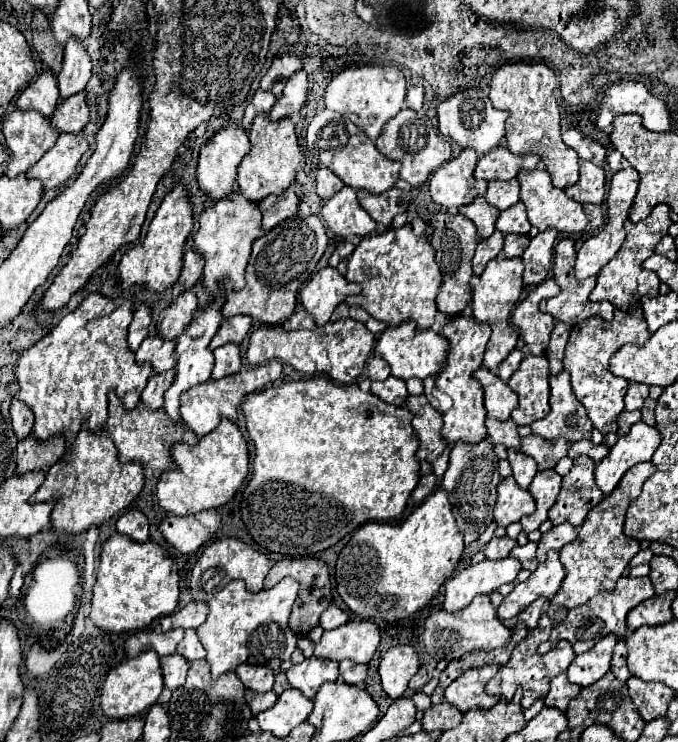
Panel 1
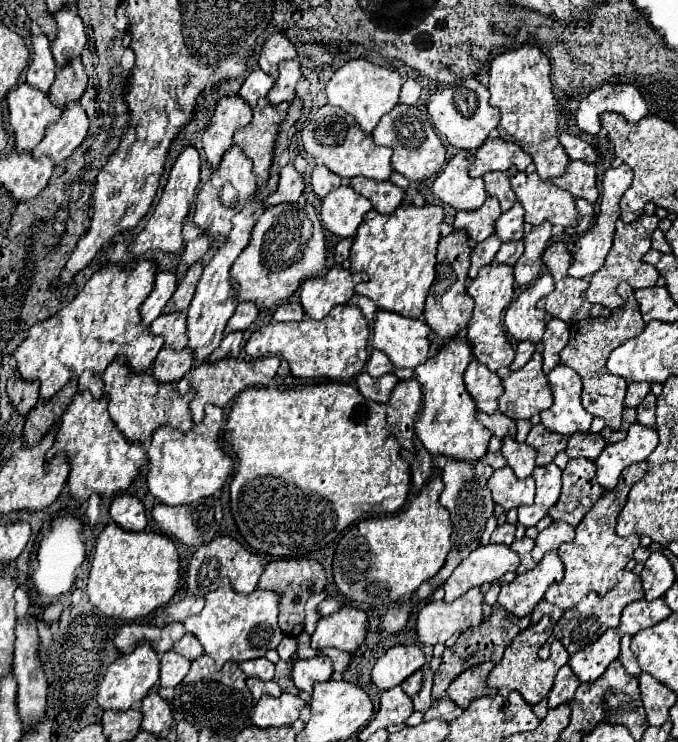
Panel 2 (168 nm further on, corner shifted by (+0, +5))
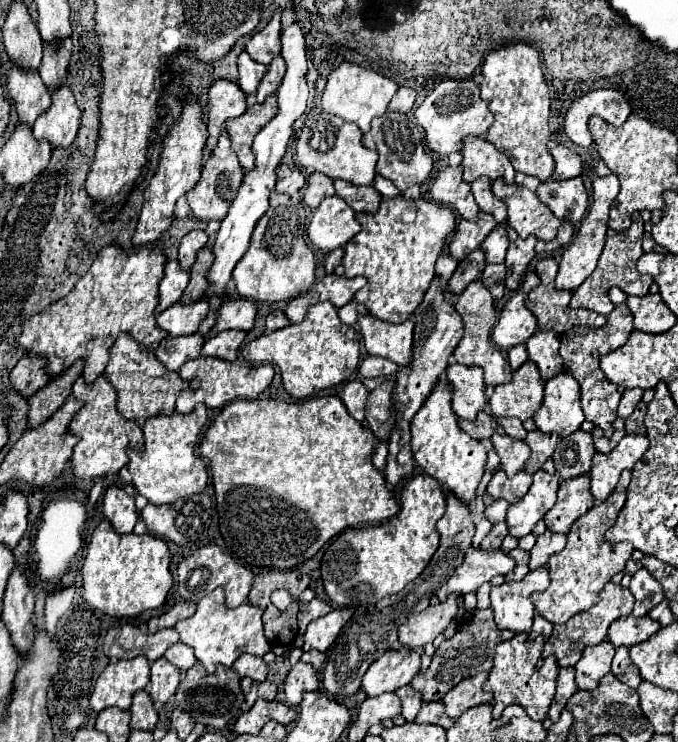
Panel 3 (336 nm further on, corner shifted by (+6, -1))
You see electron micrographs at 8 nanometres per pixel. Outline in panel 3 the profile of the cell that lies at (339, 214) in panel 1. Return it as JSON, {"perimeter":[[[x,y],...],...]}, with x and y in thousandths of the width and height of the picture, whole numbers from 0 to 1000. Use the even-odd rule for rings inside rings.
{"perimeter":[[[485,264],[465,283],[456,302],[456,323],[473,337],[494,337],[509,332],[529,313],[529,299],[518,278],[500,264]]]}

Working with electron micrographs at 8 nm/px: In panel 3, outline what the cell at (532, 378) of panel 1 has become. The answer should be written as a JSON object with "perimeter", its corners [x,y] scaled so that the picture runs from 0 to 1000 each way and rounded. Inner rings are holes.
{"perimeter":[[[777,485],[765,499],[757,501],[754,515],[730,520],[721,539],[727,561],[757,561],[768,569],[783,563],[801,542],[801,509],[792,491]]]}

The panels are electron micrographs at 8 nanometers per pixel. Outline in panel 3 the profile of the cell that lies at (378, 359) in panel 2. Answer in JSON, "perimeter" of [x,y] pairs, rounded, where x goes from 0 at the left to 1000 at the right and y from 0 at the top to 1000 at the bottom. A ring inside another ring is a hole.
{"perimeter":[[[541,480],[535,485],[535,491],[529,493],[529,504],[538,509],[556,509],[556,507],[577,507],[586,504],[588,493],[568,485],[568,482],[553,482],[553,480]]]}

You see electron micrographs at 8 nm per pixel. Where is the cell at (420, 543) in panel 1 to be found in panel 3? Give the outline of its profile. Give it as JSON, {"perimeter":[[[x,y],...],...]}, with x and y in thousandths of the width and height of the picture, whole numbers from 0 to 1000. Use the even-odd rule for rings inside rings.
{"perimeter":[[[612,639],[594,652],[591,687],[580,698],[556,709],[515,712],[500,720],[473,752],[473,779],[485,809],[512,819],[550,817],[612,782],[647,736],[642,706],[656,690],[656,674],[659,668],[642,644]]]}

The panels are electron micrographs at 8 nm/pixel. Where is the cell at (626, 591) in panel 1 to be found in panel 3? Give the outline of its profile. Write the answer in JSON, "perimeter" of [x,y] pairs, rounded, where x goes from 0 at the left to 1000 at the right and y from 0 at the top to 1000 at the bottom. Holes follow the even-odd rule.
{"perimeter":[[[895,787],[889,792],[889,798],[883,801],[883,811],[878,817],[872,817],[869,822],[863,825],[854,825],[848,827],[839,838],[833,841],[822,841],[816,846],[816,854],[813,860],[804,865],[804,879],[801,879],[801,887],[807,884],[819,884],[822,887],[822,895],[827,900],[839,900],[839,898],[848,898],[851,889],[857,887],[857,879],[863,871],[878,871],[883,865],[892,863],[895,857],[895,846],[901,844],[901,838],[907,838],[910,833],[919,833],[919,830],[928,830],[931,822],[934,822],[934,801],[919,792],[919,790],[910,790],[910,787]]]}

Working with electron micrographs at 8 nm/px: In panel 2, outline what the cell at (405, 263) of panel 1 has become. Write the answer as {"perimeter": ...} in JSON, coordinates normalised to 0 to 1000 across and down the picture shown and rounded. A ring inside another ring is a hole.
{"perimeter":[[[588,278],[580,288],[565,291],[553,283],[541,286],[535,302],[529,305],[524,321],[521,321],[521,332],[518,332],[518,345],[515,353],[518,356],[516,365],[521,369],[527,367],[538,367],[544,372],[541,380],[527,383],[524,385],[524,396],[535,396],[541,402],[547,402],[559,418],[574,418],[600,429],[624,429],[624,412],[627,412],[627,402],[630,394],[642,377],[642,345],[645,345],[645,326],[650,321],[647,315],[647,302],[653,299],[656,288],[650,278]]]}

